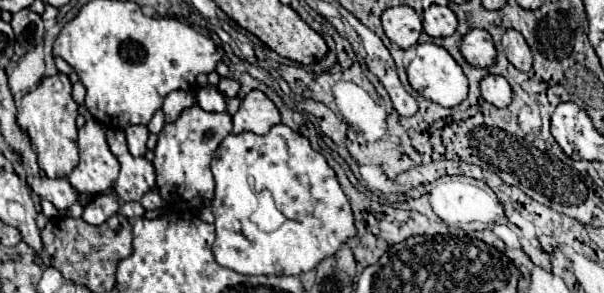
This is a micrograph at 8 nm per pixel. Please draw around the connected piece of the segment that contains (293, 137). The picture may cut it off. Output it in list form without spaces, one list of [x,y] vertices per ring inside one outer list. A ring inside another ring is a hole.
[[[277,124],[271,128],[269,134],[257,136],[257,134],[229,134],[221,144],[219,150],[215,150],[211,172],[215,176],[215,196],[211,200],[211,208],[215,214],[215,228],[217,228],[217,240],[213,244],[213,256],[215,262],[223,268],[235,270],[239,274],[265,274],[265,276],[289,276],[289,274],[301,274],[313,270],[323,258],[335,254],[339,246],[355,236],[353,226],[353,212],[349,206],[347,196],[343,194],[335,172],[329,168],[325,158],[315,152],[307,138],[303,138],[299,132],[293,132],[289,126]],[[249,180],[253,180],[255,186],[261,186],[261,190],[269,190],[279,212],[285,214],[285,224],[269,234],[263,234],[249,216],[255,208],[255,190],[249,186]]]

